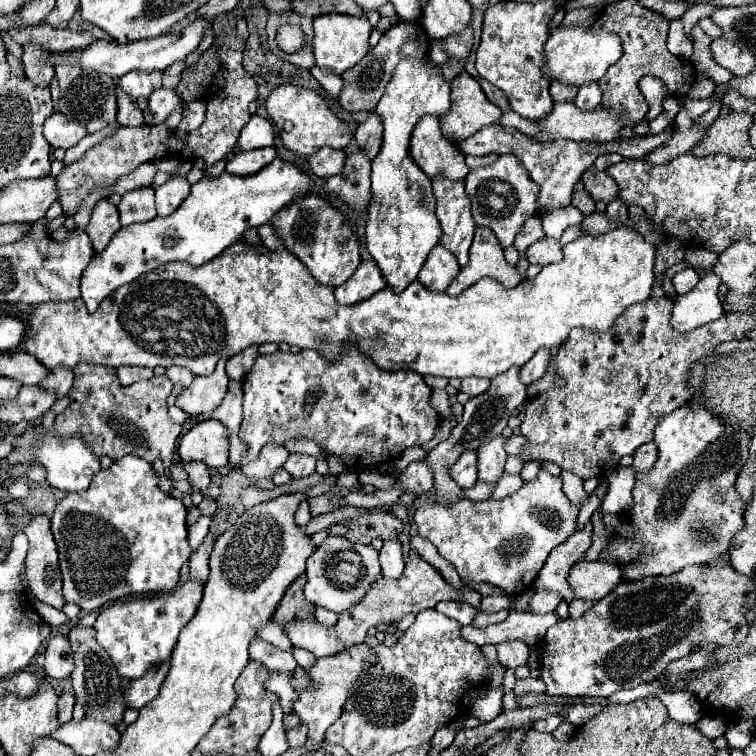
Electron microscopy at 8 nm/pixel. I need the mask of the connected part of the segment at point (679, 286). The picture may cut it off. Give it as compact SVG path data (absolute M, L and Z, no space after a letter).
M686 268L682 272L678 272L674 278L672 278L672 284L676 288L678 294L686 294L688 290L692 290L692 286L696 286L696 282L700 280L700 276L696 274L694 268Z

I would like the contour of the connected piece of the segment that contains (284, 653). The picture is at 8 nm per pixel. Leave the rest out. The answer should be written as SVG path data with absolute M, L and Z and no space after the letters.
M260 638L250 644L250 658L264 664L270 672L286 672L290 674L296 668L296 660L292 650L280 650Z

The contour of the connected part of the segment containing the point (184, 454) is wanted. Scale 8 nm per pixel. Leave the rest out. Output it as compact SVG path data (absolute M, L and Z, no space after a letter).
M204 420L188 430L180 440L182 462L206 462L210 468L222 468L228 464L228 428L220 420Z

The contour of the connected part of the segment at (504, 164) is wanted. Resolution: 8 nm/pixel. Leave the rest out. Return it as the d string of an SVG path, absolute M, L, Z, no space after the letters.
M502 154L494 164L472 170L466 180L466 194L472 198L472 216L476 226L492 228L502 248L512 246L524 222L538 212L538 184L528 176L514 154Z

